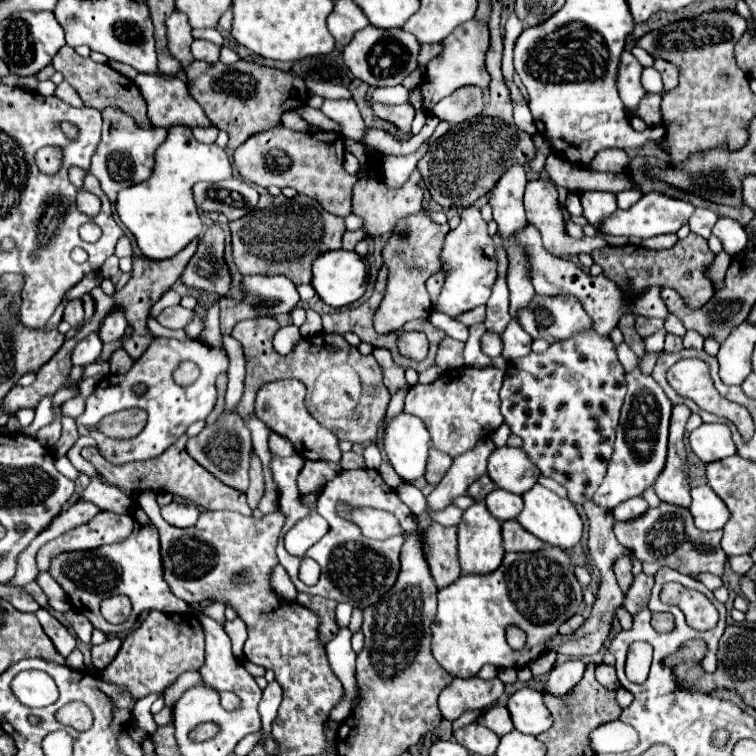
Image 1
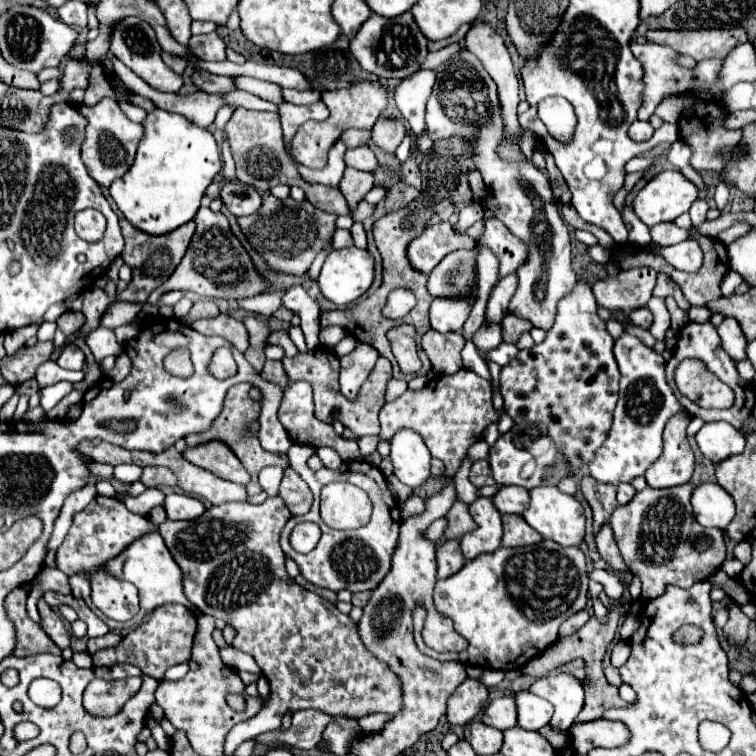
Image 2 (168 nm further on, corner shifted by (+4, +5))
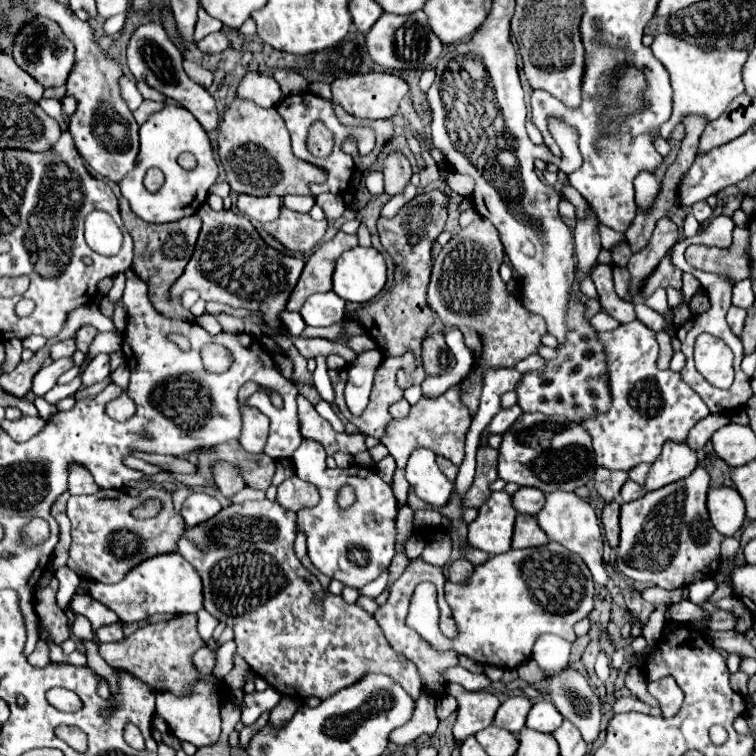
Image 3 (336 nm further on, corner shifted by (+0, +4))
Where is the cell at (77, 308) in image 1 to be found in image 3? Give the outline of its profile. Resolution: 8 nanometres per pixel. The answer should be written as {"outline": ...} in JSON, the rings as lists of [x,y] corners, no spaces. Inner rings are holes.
{"outline":[[[84,325],[84,327],[80,327],[78,331],[76,331],[76,347],[80,349],[80,351],[88,351],[88,345],[92,343],[92,339],[94,339],[94,335],[96,335],[98,331],[92,327],[92,325]]]}

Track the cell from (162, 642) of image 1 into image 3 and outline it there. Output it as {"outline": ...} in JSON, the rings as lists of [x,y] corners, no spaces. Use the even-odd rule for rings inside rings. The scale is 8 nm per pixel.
{"outline":[[[178,615],[168,621],[140,627],[124,641],[100,643],[100,655],[110,667],[134,673],[154,691],[172,691],[180,695],[180,693],[186,693],[194,681],[208,681],[212,685],[220,685],[216,677],[212,675],[202,677],[192,665],[192,655],[202,645],[204,643],[196,631],[196,615]]]}

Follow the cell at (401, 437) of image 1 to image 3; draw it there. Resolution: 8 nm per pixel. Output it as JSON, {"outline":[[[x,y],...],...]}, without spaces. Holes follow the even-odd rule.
{"outline":[[[424,447],[416,449],[410,455],[406,465],[406,479],[416,491],[416,495],[432,507],[442,507],[454,487],[454,483],[448,481],[438,469],[434,451],[428,451]]]}

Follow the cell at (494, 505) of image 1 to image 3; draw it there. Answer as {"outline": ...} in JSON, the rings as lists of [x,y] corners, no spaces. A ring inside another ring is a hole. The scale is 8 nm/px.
{"outline":[[[520,487],[512,495],[512,505],[518,513],[536,515],[536,511],[540,511],[544,507],[544,493],[534,487]]]}

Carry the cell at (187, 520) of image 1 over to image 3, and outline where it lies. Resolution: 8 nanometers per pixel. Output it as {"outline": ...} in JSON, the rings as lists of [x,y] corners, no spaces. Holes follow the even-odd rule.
{"outline":[[[192,493],[184,501],[180,515],[182,515],[186,527],[194,527],[194,525],[214,517],[220,509],[222,509],[222,505],[220,505],[220,501],[216,497],[212,497],[208,493]]]}

